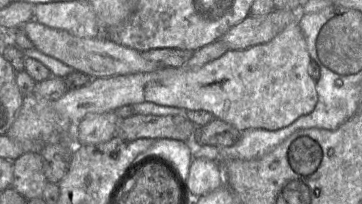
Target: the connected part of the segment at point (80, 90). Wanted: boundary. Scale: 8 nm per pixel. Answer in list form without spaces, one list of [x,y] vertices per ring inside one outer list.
[[[292,23],[270,42],[244,50],[227,50],[221,57],[197,69],[186,65],[166,66],[153,72],[144,72],[111,77],[93,78],[87,85],[69,89],[62,97],[52,102],[63,124],[75,125],[88,114],[112,112],[124,105],[153,102],[189,110],[204,110],[240,132],[249,129],[275,131],[287,127],[299,117],[311,113],[318,101],[316,82],[309,74],[311,62],[305,38],[298,23]]]

